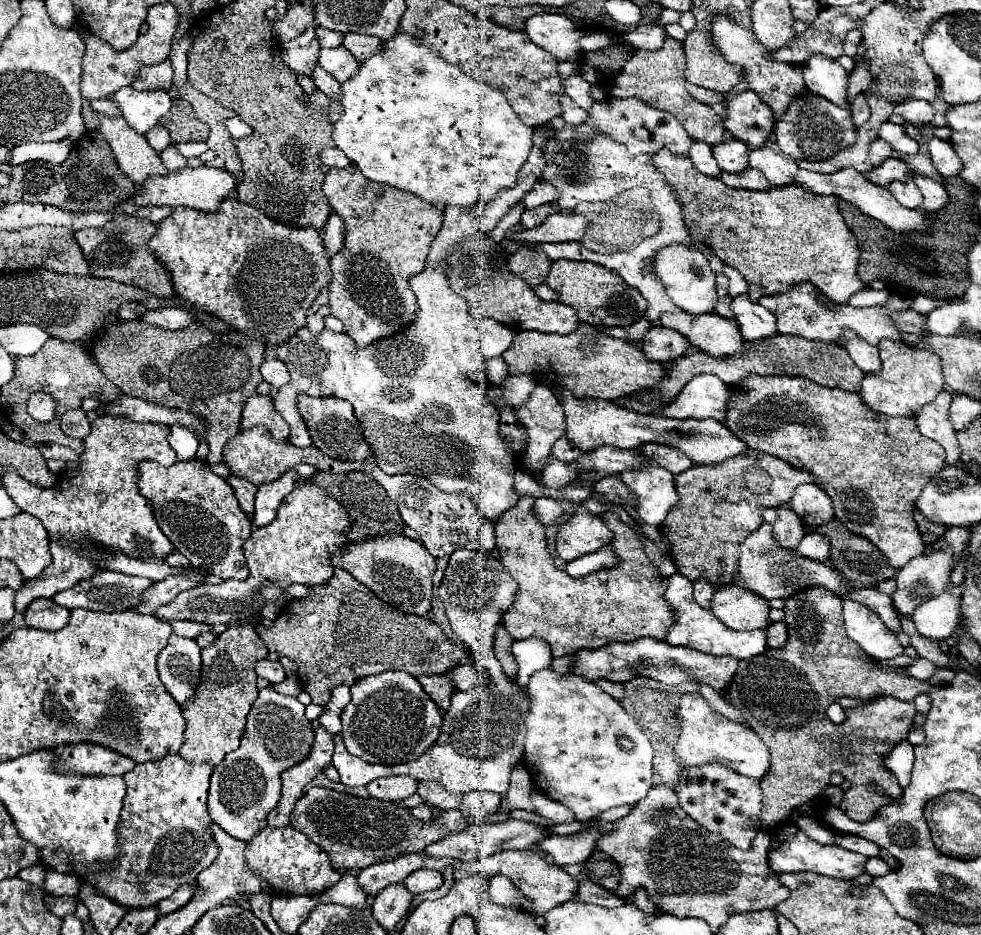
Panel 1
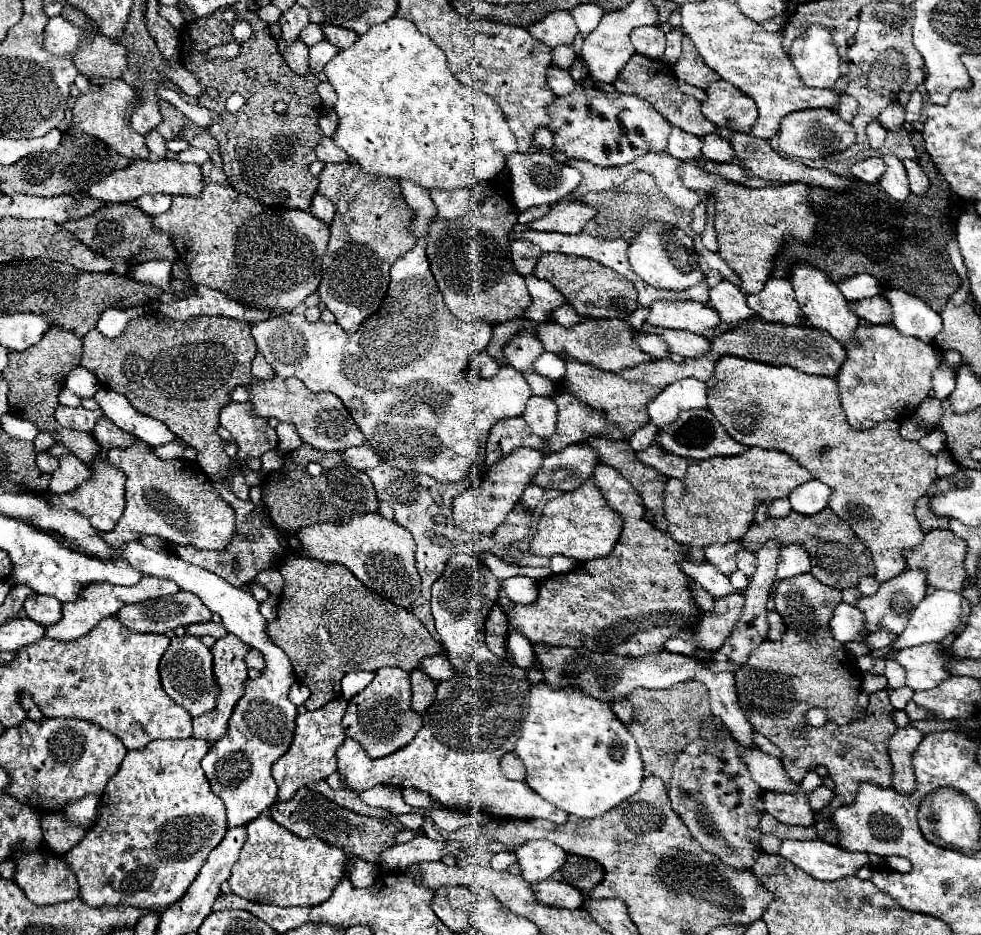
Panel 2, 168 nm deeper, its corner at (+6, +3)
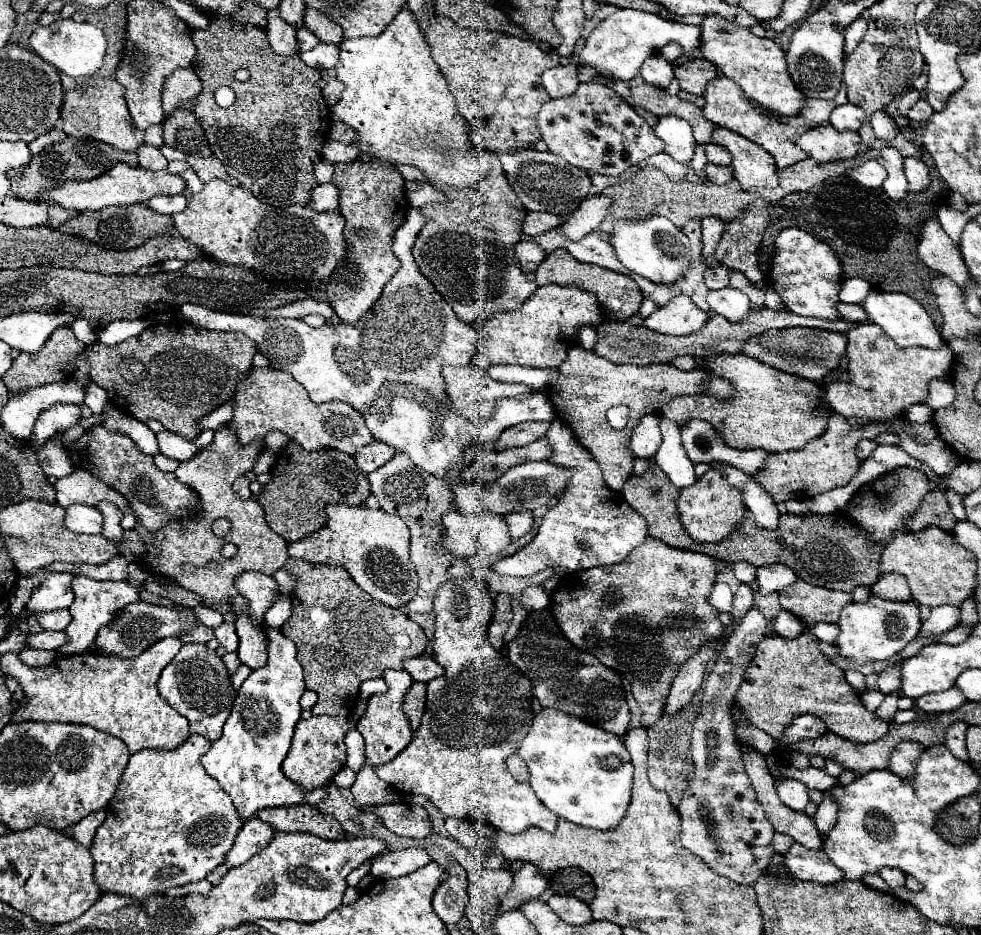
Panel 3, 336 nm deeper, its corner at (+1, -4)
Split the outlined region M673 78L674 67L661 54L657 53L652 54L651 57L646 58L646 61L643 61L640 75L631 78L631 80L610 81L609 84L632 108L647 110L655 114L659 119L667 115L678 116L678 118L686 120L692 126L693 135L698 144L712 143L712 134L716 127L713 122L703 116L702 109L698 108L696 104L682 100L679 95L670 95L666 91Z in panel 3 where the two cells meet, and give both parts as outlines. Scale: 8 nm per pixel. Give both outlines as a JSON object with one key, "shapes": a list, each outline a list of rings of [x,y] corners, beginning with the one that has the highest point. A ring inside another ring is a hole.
{"shapes":[[[[652,54],[643,61],[640,75],[652,86],[667,89],[671,79],[674,78],[674,67],[661,54]]],[[[641,75],[626,81],[610,81],[609,84],[632,108],[647,110],[659,119],[667,115],[678,116],[692,126],[698,144],[712,143],[715,124],[703,116],[702,109],[696,104],[682,100],[679,95],[670,95],[666,89],[652,86]]]]}

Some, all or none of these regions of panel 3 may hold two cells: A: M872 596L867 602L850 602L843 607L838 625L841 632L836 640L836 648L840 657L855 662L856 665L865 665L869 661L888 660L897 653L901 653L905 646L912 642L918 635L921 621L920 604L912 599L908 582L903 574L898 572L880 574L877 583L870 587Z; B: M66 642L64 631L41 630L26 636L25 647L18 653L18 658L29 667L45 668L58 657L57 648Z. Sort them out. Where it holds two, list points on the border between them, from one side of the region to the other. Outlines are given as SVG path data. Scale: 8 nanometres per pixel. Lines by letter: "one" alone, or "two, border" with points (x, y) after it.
A: two, border (872, 595), (898, 601), (911, 599)
B: two, border (25, 646), (41, 649), (56, 650)

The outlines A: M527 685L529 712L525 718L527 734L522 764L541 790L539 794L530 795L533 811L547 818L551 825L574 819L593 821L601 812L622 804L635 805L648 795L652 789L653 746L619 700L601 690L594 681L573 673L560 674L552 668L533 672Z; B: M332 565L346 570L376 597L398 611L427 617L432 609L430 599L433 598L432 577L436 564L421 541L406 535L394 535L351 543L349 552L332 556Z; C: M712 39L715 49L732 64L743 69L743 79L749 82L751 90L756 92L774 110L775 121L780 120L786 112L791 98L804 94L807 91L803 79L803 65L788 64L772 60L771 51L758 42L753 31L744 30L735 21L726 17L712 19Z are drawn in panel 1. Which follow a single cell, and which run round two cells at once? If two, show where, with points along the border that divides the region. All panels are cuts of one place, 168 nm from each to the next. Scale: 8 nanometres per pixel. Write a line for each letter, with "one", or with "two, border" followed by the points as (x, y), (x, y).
A: two, border (541, 793), (544, 792), (560, 804), (565, 805), (575, 818)
B: one
C: one

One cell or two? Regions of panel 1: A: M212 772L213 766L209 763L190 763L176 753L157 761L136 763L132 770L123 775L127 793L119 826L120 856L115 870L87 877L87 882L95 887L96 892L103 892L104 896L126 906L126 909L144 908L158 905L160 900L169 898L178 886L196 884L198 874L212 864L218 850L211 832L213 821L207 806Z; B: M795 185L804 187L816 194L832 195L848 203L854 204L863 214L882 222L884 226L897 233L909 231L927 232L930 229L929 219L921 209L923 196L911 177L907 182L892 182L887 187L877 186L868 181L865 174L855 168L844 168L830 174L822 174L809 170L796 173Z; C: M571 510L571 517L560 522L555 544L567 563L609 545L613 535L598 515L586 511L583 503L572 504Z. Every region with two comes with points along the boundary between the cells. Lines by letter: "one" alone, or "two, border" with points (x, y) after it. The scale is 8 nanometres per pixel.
A: one
B: two, border (887, 187), (886, 189), (902, 205), (920, 209)
C: one

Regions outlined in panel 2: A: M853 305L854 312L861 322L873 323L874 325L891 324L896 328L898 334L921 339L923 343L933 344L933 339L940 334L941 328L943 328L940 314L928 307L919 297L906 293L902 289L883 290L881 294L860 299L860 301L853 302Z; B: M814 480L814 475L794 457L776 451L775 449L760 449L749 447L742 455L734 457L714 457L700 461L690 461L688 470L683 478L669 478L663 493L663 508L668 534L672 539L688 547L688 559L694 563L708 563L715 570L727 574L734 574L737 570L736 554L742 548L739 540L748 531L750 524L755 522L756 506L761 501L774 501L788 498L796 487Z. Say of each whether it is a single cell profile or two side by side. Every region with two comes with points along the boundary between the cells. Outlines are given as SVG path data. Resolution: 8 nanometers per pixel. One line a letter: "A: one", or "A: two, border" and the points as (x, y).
A: two, border (882, 294), (891, 310), (891, 323)
B: two, border (738, 540), (709, 544), (703, 550), (703, 557), (707, 562)

